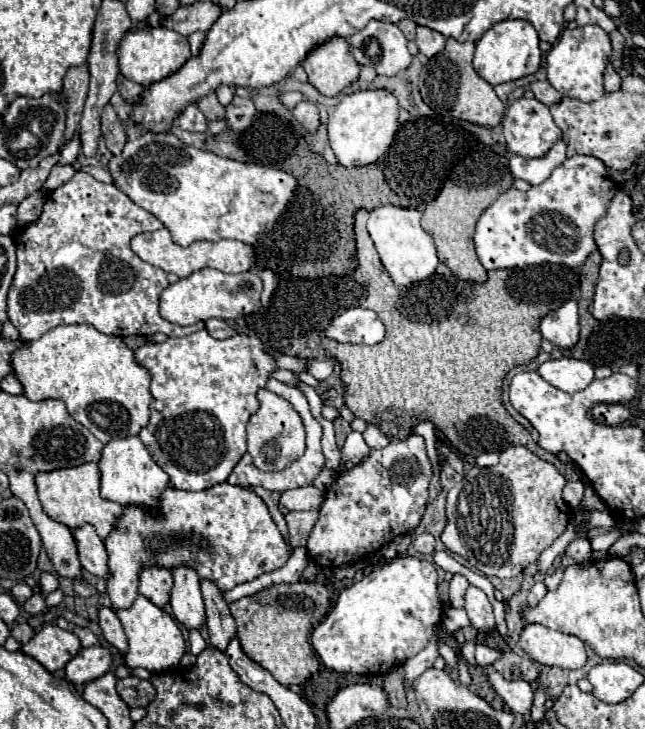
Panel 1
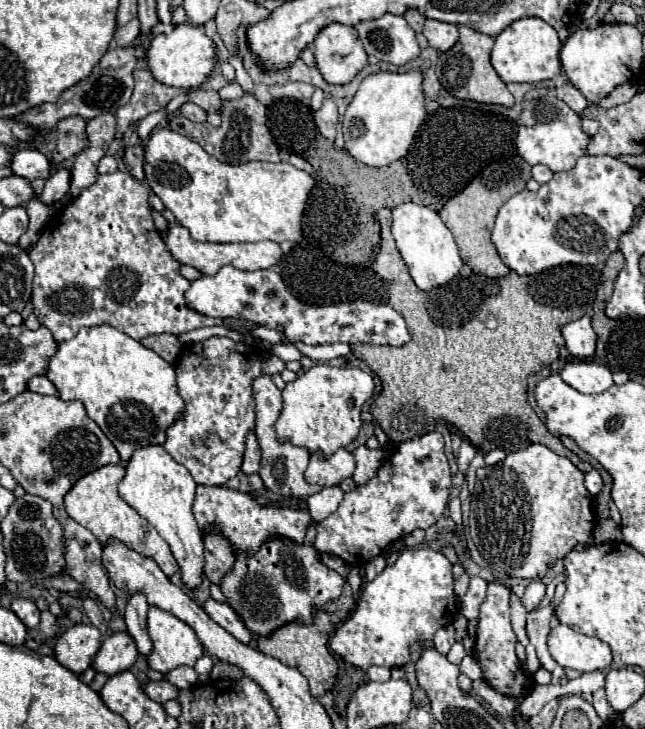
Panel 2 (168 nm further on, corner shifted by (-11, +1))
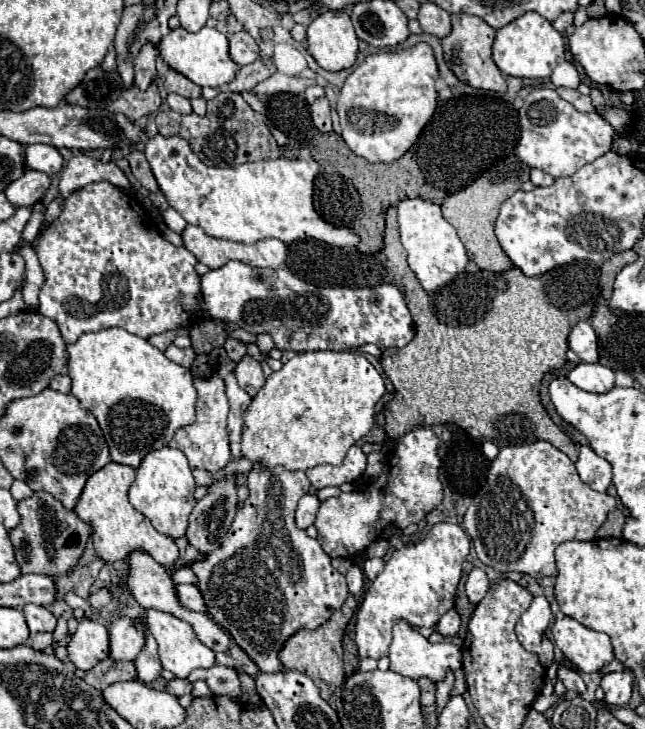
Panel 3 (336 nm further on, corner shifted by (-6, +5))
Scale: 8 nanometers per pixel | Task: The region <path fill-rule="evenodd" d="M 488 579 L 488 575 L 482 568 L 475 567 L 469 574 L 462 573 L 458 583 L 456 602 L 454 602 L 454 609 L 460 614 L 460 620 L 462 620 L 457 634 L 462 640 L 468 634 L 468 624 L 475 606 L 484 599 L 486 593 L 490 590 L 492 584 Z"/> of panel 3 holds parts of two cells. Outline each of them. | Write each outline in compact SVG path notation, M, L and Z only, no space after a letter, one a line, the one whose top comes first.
M474 568L467 574L468 581L466 581L465 590L470 603L478 605L484 599L488 590L490 590L491 583L488 580L488 575L482 568Z
M463 572L460 578L460 582L458 583L458 592L456 593L457 595L456 602L454 602L455 603L454 609L456 610L456 612L458 612L458 614L460 614L460 617L461 617L460 620L462 620L460 624L461 625L460 630L457 634L457 636L460 636L462 640L468 634L468 624L469 624L470 618L472 618L471 616L476 606L470 603L470 600L468 599L466 595L465 583L466 581L468 581L467 577L468 577L467 573Z

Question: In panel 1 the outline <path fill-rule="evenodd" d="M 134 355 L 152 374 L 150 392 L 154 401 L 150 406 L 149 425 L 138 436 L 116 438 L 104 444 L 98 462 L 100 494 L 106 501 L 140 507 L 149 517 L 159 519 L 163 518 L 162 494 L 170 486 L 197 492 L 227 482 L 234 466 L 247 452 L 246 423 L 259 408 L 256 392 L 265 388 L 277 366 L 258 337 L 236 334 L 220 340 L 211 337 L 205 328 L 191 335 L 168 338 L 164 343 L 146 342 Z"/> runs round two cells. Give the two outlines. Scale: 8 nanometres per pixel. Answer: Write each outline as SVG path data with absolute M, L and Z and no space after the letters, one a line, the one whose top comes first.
M204 328L191 335L168 338L164 343L146 342L134 351L134 355L136 361L152 374L150 392L154 397L149 425L143 427L137 437L152 459L169 475L171 486L197 492L227 482L234 466L247 452L246 423L259 408L256 392L265 388L271 373L277 369L262 341L245 334L215 339Z
M137 436L112 439L104 444L100 462L100 494L106 501L120 503L122 506L140 507L146 515L154 519L163 518L161 498L168 489L170 477L152 459L148 449Z

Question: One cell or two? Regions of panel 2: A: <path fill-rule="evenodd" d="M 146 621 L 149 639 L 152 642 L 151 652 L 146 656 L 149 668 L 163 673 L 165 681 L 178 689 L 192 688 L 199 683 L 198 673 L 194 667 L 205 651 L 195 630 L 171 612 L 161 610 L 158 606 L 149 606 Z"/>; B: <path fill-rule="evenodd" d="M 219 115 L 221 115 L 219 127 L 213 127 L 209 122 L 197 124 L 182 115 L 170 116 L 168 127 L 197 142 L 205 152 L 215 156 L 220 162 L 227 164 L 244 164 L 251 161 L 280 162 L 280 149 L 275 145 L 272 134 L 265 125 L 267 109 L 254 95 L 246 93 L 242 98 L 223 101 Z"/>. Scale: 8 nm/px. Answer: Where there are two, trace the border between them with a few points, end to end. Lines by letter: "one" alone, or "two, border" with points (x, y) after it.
A: two, border (193, 667), (190, 665), (178, 665), (164, 675)
B: one

